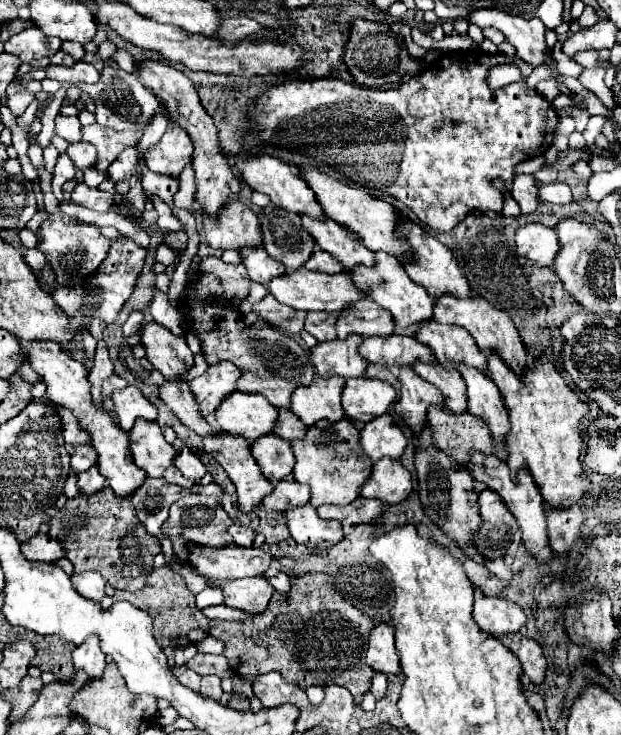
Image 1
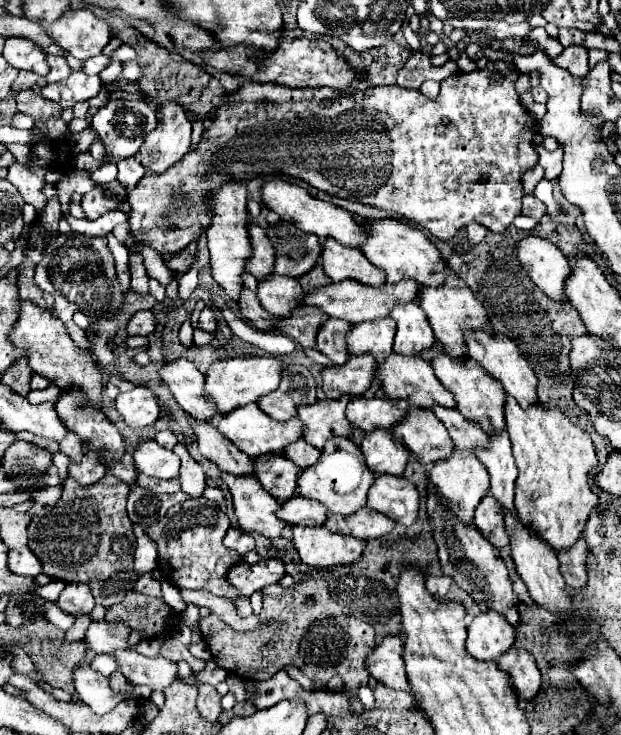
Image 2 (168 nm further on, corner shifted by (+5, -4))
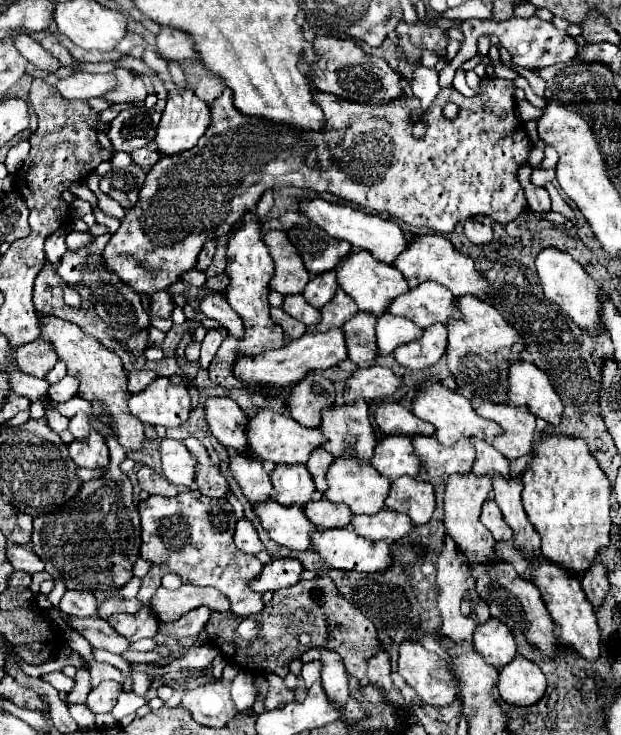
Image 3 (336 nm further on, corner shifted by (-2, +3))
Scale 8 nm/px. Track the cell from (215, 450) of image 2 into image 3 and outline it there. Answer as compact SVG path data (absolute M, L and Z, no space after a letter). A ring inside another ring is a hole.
M231 453L231 471L235 475L235 479L239 481L245 499L251 505L263 503L271 497L273 493L273 485L269 475L263 469L263 463L255 457L241 457L237 453Z

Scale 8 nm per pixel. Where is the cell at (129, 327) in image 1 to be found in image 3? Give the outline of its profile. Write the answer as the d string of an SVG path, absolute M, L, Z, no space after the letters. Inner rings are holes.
M161 289L151 297L151 315L155 317L171 317L173 307L175 307L173 295L167 289Z

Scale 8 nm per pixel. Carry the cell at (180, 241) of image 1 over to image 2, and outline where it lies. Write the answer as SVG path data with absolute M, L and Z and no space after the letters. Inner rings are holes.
M190 244L188 248L184 248L184 252L176 252L176 256L170 256L170 258L166 260L166 264L168 264L168 268L170 268L172 272L182 274L182 272L188 270L190 262L194 260L194 254L196 254L196 244Z

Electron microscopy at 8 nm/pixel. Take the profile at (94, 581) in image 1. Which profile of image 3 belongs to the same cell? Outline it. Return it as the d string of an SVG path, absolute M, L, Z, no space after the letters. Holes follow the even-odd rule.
M67 591L59 603L59 609L71 617L91 617L97 611L97 599L93 593Z

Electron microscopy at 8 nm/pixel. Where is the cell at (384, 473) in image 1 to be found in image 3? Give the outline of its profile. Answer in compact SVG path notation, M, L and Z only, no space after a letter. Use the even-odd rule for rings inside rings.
M401 477L391 483L385 505L393 511L407 513L415 525L423 525L435 511L435 491L431 483Z

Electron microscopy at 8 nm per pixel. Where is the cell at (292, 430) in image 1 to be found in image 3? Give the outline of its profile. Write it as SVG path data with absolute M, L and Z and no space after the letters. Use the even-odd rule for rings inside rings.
M315 449L315 451L311 453L311 457L309 457L309 463L307 463L307 469L309 469L309 473L313 475L315 485L317 485L317 491L319 491L321 495L327 491L325 475L327 475L327 469L329 469L331 461L333 461L333 457L331 457L327 451Z

